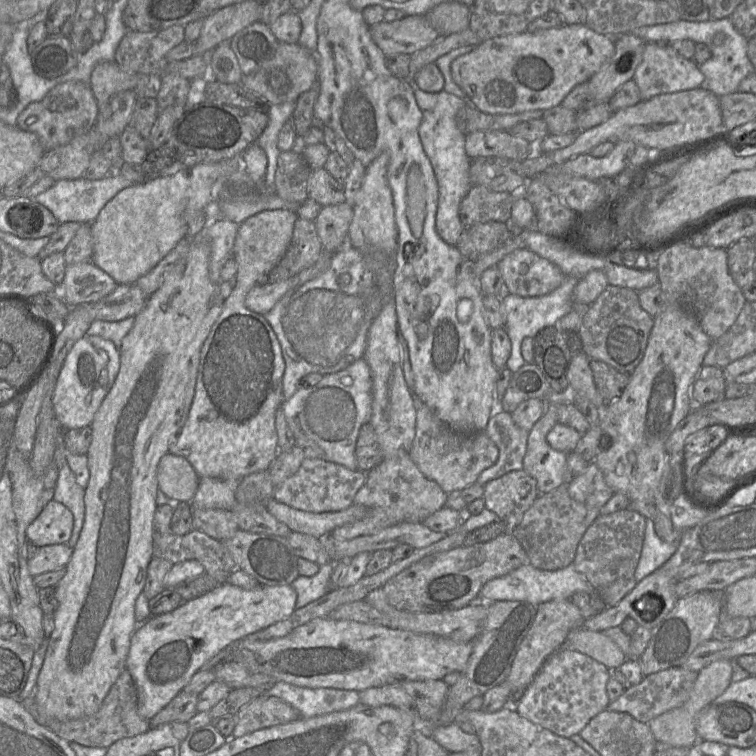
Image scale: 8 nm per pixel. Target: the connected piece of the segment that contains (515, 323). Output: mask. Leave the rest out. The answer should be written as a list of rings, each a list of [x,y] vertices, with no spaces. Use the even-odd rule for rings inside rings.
[[[564,277],[558,288],[540,297],[521,297],[509,293],[500,297],[505,312],[504,329],[511,340],[511,353],[506,363],[506,367],[511,372],[516,372],[525,364],[521,354],[523,339],[526,337],[534,338],[540,330],[554,326],[560,318],[573,310],[572,293],[579,280],[574,277]]]

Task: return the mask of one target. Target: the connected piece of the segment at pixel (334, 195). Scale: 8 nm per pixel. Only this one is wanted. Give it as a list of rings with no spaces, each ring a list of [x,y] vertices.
[[[324,168],[312,170],[307,191],[308,197],[322,207],[346,202],[344,185],[337,182]]]

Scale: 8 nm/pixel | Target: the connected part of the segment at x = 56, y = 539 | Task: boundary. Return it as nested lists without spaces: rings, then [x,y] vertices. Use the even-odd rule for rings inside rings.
[[[52,499],[27,527],[26,538],[38,547],[67,544],[74,526],[73,513]]]

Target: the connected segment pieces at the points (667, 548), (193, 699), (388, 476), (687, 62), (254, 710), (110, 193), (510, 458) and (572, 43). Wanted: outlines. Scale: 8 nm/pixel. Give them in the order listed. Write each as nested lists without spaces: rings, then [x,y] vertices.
[[[646,519],[641,556],[635,570],[635,580],[643,580],[674,555],[679,546],[679,539],[673,543],[662,540],[655,532],[654,521]]]
[[[181,690],[163,709],[152,719],[150,728],[156,728],[171,722],[186,722],[197,713],[198,695]]]
[[[398,450],[366,474],[366,481],[356,493],[353,504],[370,508],[368,515],[354,523],[335,528],[331,536],[339,541],[375,534],[398,523],[422,523],[445,506],[448,494],[427,479],[410,458],[409,452]]]
[[[646,42],[642,61],[636,67],[632,79],[639,87],[641,99],[646,100],[659,94],[699,88],[705,76],[693,59],[676,54],[667,44]]]
[[[265,694],[242,706],[237,715],[238,722],[233,730],[232,738],[301,718],[300,713],[287,702]]]
[[[112,172],[98,180],[78,178],[74,180],[55,181],[52,187],[34,197],[34,201],[46,207],[61,223],[79,222],[91,224],[101,209],[122,189],[133,184],[118,173]]]
[[[498,408],[490,417],[485,433],[497,446],[498,459],[478,476],[476,482],[483,486],[508,472],[523,469],[529,431],[518,427],[511,413]]]
[[[562,23],[556,27],[501,35],[483,40],[472,51],[451,63],[454,82],[467,94],[471,105],[481,112],[513,114],[545,110],[561,104],[579,83],[586,82],[614,54],[614,38],[595,32],[586,24]]]

